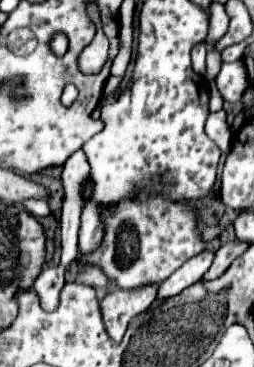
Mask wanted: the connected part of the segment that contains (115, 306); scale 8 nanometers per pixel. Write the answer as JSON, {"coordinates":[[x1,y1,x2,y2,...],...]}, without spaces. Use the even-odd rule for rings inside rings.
{"coordinates":[[144,285,138,289,114,289,100,301,102,317,108,335,118,343,124,337,128,321,146,311,158,295,158,285]]}

